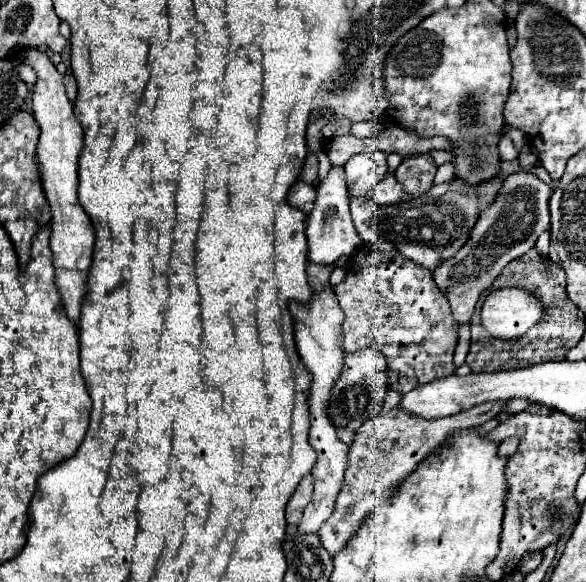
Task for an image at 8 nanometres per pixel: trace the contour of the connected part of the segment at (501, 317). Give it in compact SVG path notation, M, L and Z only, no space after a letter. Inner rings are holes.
M522 288L494 290L482 304L482 326L494 338L518 338L540 318L542 304Z

